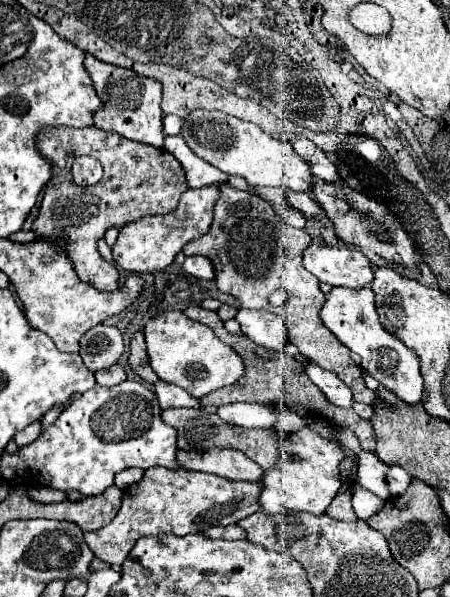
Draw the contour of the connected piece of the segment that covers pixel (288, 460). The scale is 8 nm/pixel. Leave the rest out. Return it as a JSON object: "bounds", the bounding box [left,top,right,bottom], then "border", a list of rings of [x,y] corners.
{"bounds":[259,428,343,516],"border":[[[305,428],[297,434],[289,434],[281,442],[281,452],[271,470],[267,470],[261,478],[263,492],[259,496],[259,504],[267,514],[279,514],[279,512],[311,512],[315,516],[325,514],[327,506],[335,498],[337,490],[341,488],[341,474],[339,464],[343,460],[341,448],[315,434],[313,430]]]}

